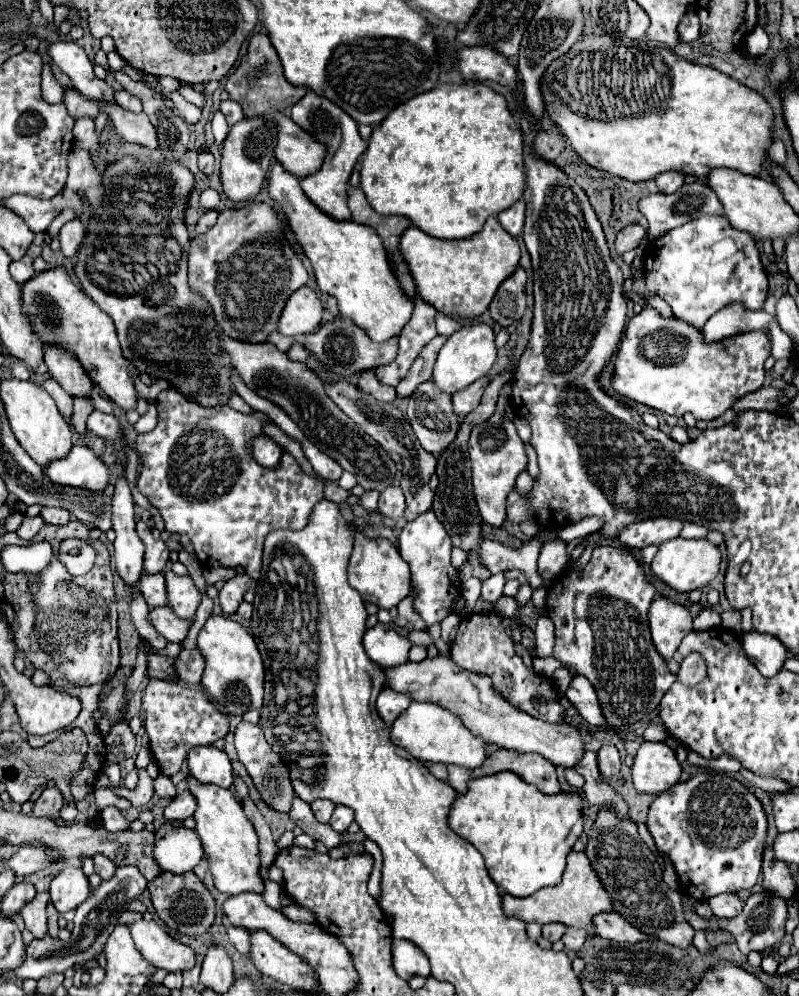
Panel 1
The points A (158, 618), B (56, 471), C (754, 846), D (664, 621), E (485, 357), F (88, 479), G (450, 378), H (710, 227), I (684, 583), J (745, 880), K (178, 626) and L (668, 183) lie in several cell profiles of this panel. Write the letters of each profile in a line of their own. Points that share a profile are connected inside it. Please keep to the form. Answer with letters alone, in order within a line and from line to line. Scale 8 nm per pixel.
A K
B F
C J
D
E G
H
I
L

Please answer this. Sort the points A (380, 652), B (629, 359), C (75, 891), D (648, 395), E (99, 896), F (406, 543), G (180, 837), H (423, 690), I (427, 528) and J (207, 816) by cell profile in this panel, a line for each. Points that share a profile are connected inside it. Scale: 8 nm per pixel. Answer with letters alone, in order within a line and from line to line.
A
B D
C
E
F I
G
H
J

